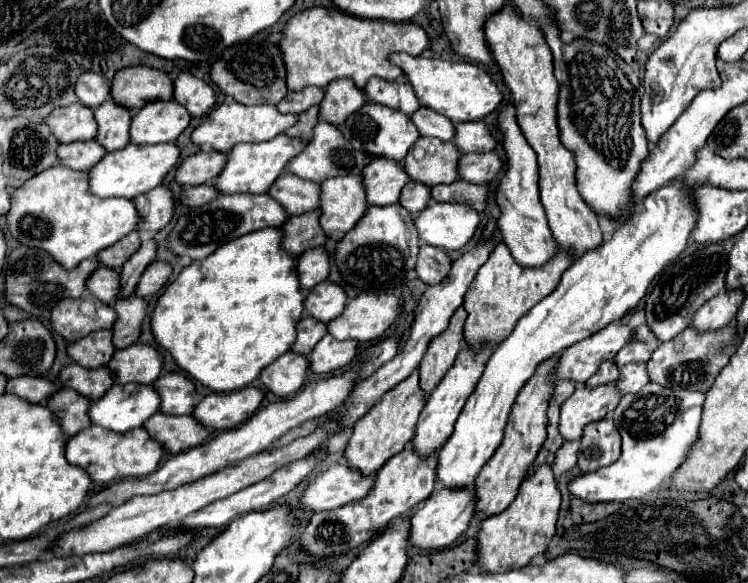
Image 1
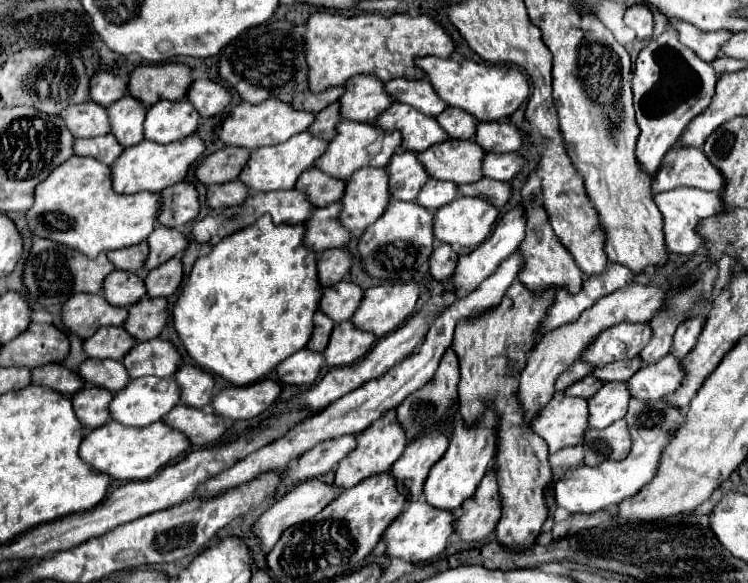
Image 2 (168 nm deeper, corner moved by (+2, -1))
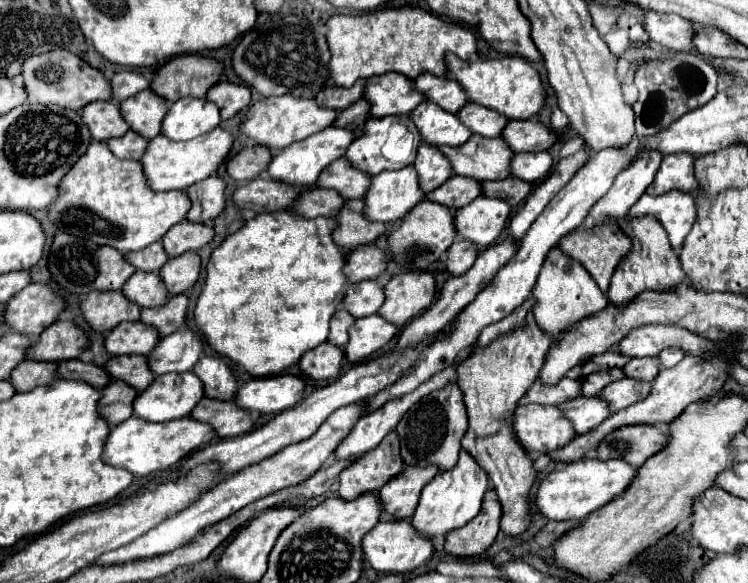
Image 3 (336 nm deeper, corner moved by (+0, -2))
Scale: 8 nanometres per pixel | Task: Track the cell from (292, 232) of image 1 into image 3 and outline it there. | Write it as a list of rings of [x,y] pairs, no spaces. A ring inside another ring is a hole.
[[[346,200],[336,216],[338,226],[334,228],[332,238],[344,254],[356,246],[374,242],[386,230],[386,226],[380,222],[368,222],[362,214],[362,208],[362,200]]]

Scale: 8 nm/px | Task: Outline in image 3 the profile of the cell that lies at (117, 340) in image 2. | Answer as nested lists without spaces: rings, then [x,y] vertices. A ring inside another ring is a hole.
[[[120,322],[104,338],[104,348],[112,356],[122,354],[140,354],[146,356],[158,342],[156,330],[144,326],[142,322]]]

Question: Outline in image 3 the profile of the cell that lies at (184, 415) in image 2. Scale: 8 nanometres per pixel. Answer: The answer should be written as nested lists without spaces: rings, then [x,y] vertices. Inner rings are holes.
[[[202,398],[196,404],[196,408],[190,412],[190,418],[212,426],[214,434],[222,440],[240,436],[252,430],[254,426],[250,412],[240,410],[234,402],[220,402],[220,400],[210,400],[210,398]]]

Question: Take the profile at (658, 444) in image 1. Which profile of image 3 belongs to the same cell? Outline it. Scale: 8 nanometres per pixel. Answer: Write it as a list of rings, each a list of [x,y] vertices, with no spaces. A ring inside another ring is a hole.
[[[596,458],[556,464],[556,470],[540,482],[536,504],[540,512],[550,520],[582,520],[594,510],[606,506],[612,498],[624,494],[624,490],[632,484],[638,468],[624,462],[622,458],[600,462]]]

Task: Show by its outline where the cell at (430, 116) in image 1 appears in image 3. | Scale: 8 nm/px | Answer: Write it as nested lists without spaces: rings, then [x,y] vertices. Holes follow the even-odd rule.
[[[472,102],[468,106],[464,106],[456,116],[474,134],[480,134],[480,136],[486,136],[486,138],[500,136],[500,130],[504,130],[504,126],[508,122],[508,118],[504,118],[504,116],[484,108],[484,106],[476,106]]]

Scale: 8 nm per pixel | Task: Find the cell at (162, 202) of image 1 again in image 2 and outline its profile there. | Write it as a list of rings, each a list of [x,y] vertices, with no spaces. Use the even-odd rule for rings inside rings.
[[[182,181],[176,183],[162,193],[162,207],[158,213],[158,221],[166,227],[182,229],[184,225],[192,223],[200,213],[200,199],[198,191],[192,183]]]

